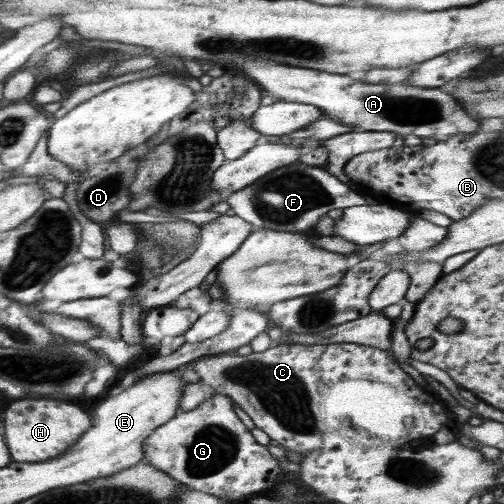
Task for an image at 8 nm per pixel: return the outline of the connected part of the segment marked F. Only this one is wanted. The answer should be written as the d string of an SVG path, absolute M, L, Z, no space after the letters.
M300 160L283 164L280 168L266 173L246 188L229 194L225 200L236 215L251 224L252 231L266 228L283 233L302 233L311 230L330 210L368 205L364 195L350 189L326 168L308 166Z

